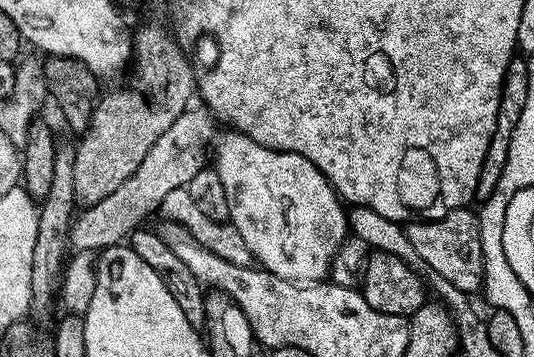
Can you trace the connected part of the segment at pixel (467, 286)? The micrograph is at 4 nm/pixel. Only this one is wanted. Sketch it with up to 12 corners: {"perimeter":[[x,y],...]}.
{"perimeter":[[475,210],[404,227],[427,270],[479,292],[484,254]]}

